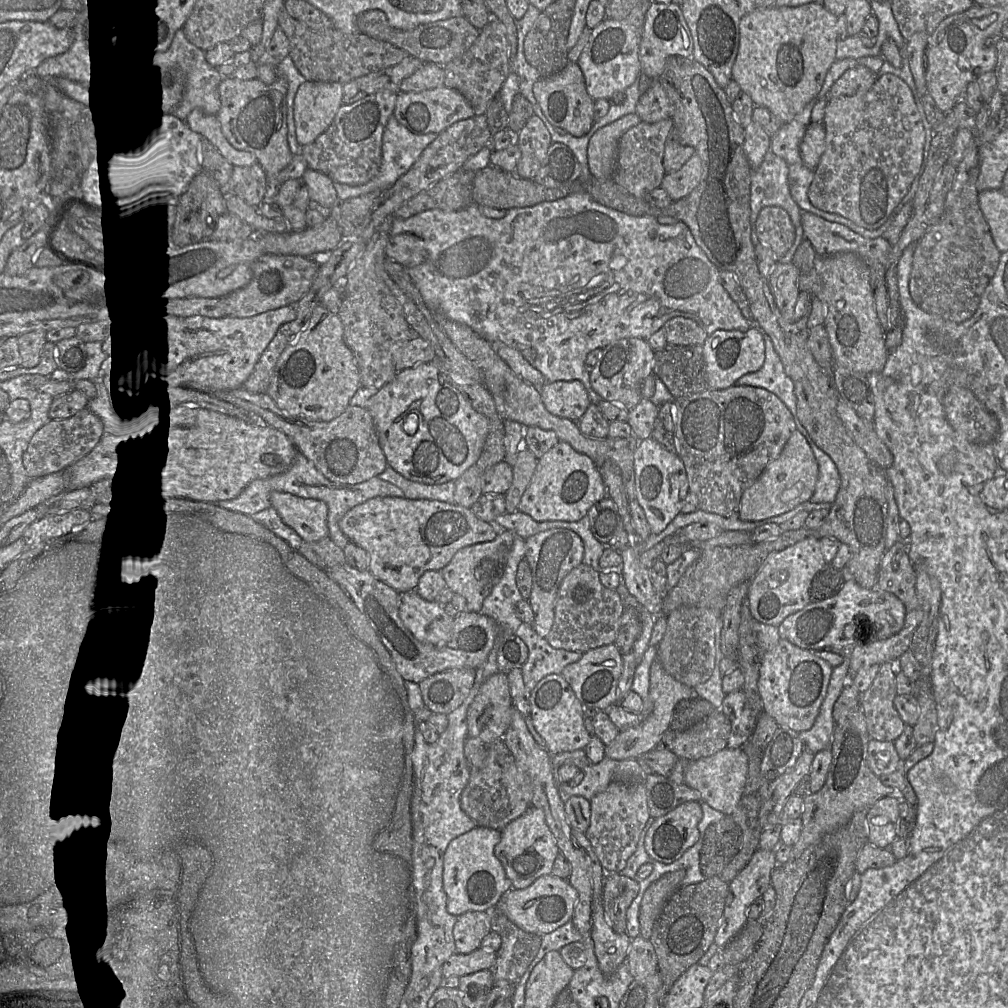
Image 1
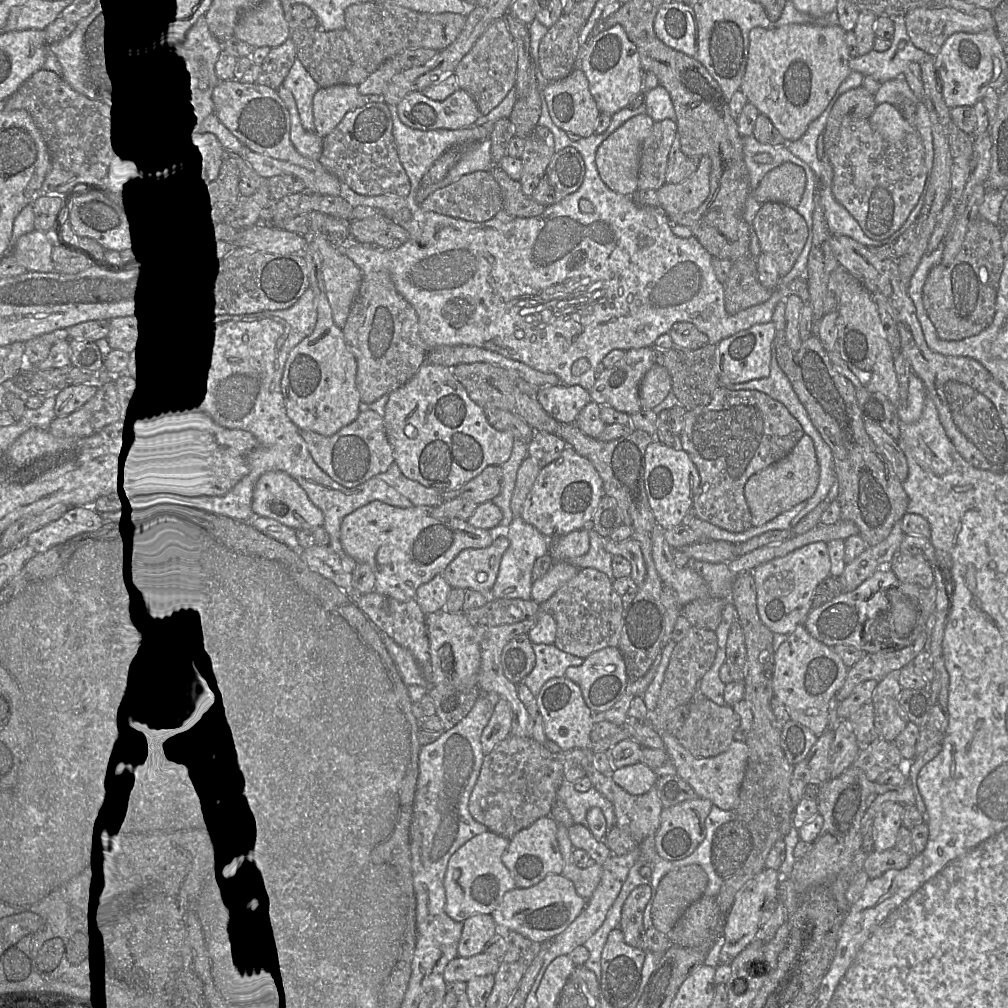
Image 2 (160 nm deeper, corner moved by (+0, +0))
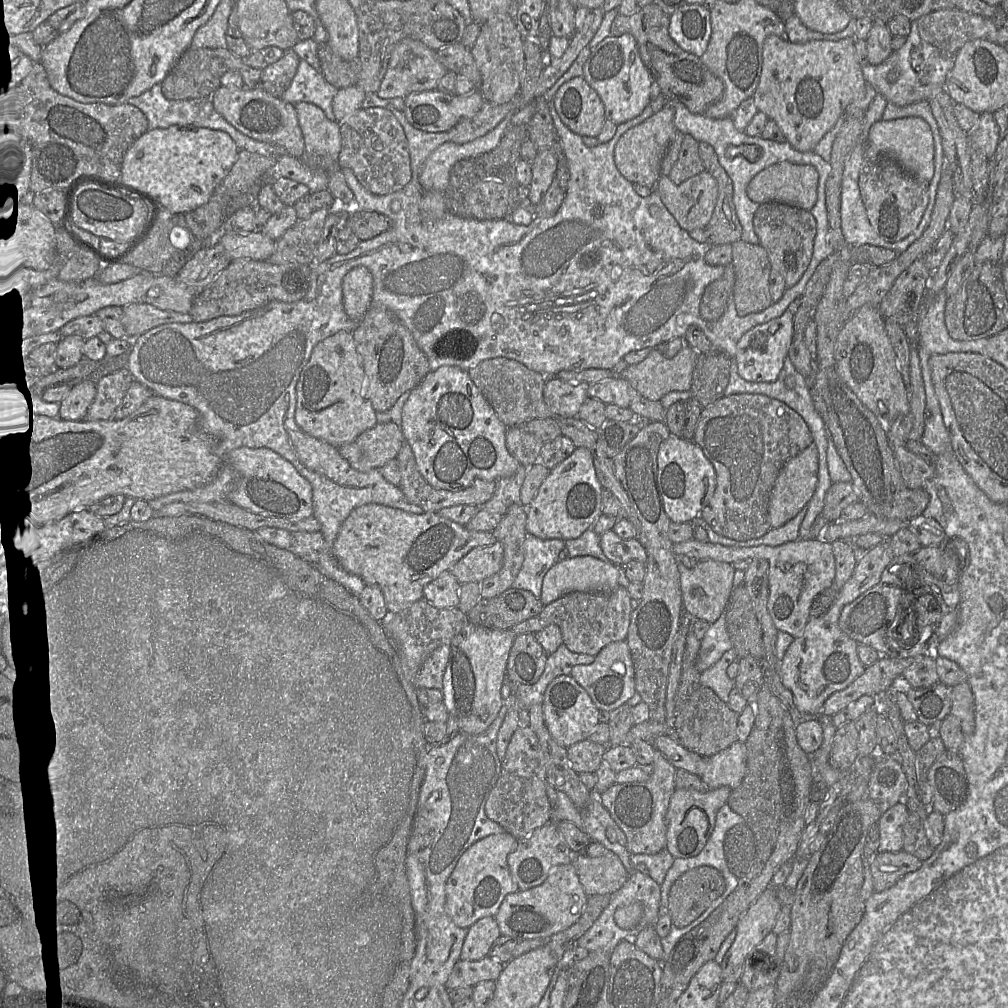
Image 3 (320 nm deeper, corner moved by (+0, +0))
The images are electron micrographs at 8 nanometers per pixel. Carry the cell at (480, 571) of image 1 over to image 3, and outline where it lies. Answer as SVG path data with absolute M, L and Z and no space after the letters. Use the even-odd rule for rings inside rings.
M499 541L478 546L461 558L451 569L460 584L482 582L496 574L503 565L504 549Z

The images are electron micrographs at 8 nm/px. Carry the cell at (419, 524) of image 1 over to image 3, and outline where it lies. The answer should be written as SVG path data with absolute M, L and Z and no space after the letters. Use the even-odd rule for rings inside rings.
M381 504L360 506L348 515L333 544L333 553L348 572L361 577L366 585L378 586L384 596L388 616L397 614L423 598L424 586L450 569L473 548L495 542L490 532L469 530L436 512L412 514Z

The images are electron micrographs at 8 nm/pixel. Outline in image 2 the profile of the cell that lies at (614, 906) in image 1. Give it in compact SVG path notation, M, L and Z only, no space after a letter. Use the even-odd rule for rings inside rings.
M641 885L629 894L622 908L620 930L625 942L635 948L644 949L646 929L643 916L650 899L650 885Z

